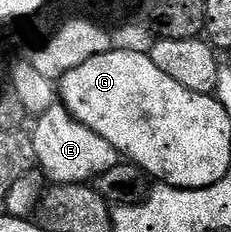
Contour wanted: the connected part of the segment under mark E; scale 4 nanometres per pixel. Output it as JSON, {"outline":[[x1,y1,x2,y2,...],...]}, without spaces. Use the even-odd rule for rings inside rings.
{"outline":[[57,102,40,116,35,117,36,129,32,132,30,152,40,165,39,171,56,184,88,184,118,162,118,153,106,138,94,134,84,124,79,124,69,114,63,103],[36,155,36,156,35,156],[52,179,52,180,51,180]]}

